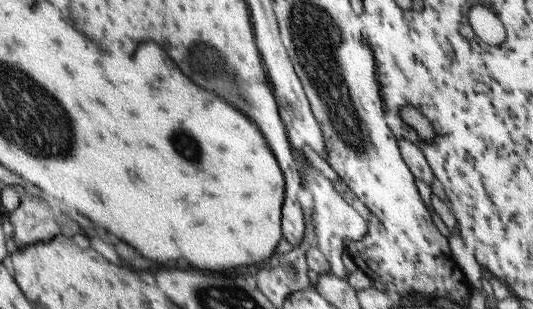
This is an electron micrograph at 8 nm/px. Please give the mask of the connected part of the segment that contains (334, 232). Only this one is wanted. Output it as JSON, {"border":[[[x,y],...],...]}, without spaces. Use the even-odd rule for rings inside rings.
{"border":[[[295,146],[295,151],[299,152],[299,159],[302,159],[303,167],[306,171],[306,182],[307,188],[313,196],[313,213],[311,215],[317,240],[317,246],[320,252],[324,254],[328,264],[330,265],[329,271],[341,278],[347,280],[348,275],[344,269],[342,263],[342,253],[345,250],[344,241],[359,241],[365,237],[368,232],[367,222],[364,217],[352,206],[349,205],[340,195],[339,192],[331,184],[331,180],[326,178],[323,174],[320,174],[317,170],[314,170],[310,165],[307,164],[301,148]]]}

